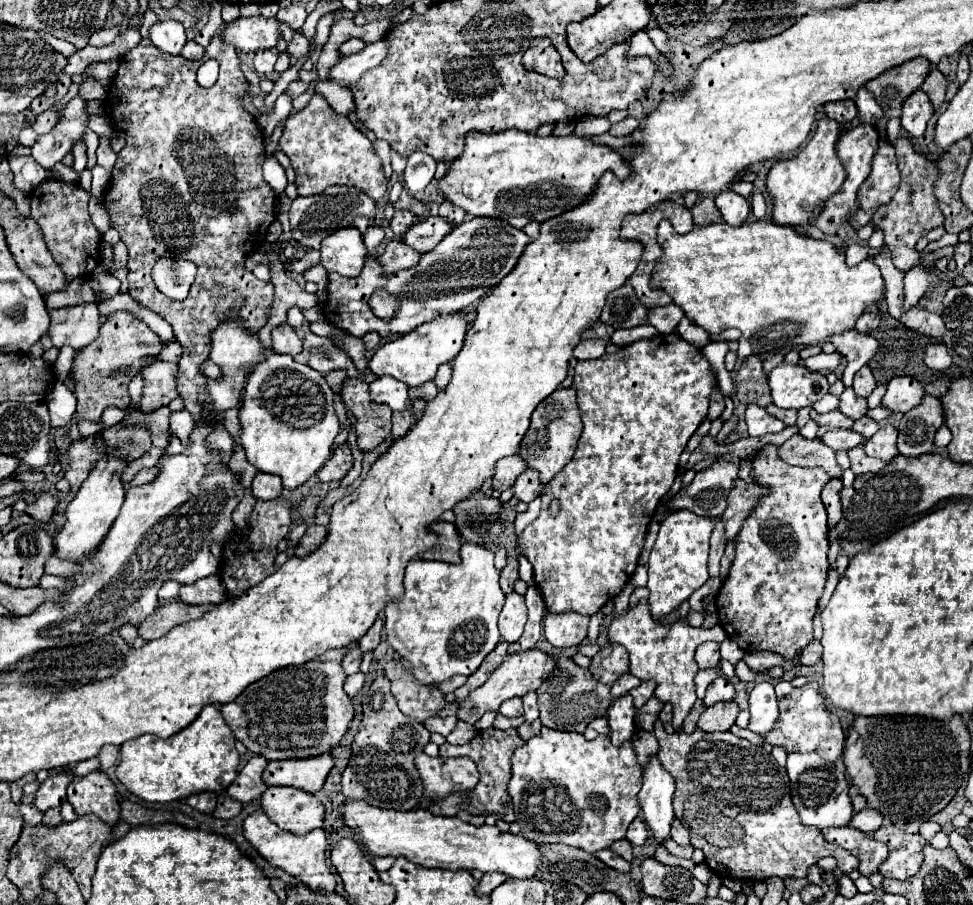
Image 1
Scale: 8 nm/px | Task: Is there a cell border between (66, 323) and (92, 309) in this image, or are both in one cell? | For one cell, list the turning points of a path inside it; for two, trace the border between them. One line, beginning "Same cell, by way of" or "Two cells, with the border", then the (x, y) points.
Same cell, by way of (78, 326)

